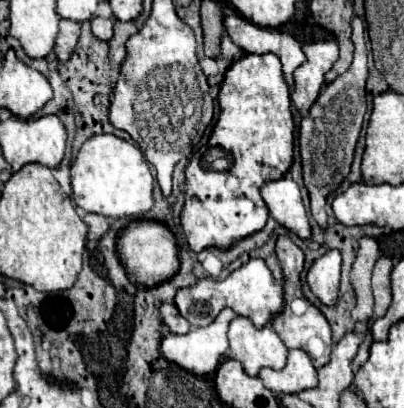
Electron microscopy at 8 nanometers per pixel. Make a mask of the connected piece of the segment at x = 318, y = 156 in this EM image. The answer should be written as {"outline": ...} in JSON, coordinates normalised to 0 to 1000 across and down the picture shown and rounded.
{"outline":[[[886,39],[871,44],[871,103],[876,147],[856,181],[837,186],[827,201],[802,211],[782,250],[772,255],[762,284],[743,299],[743,382],[752,451],[767,475],[767,515],[792,559],[807,559],[807,485],[842,446],[866,426],[866,402],[876,387],[876,358],[896,314],[896,289],[906,279],[906,108],[901,108],[901,59]]]}

